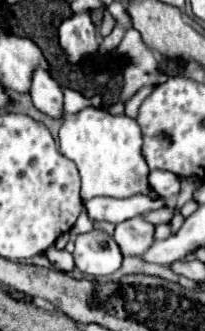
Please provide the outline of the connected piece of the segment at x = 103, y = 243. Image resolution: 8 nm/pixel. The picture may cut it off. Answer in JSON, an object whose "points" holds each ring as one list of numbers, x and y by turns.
{"points":[[93,230,75,238,75,270,87,276,109,276,121,268,123,254,111,234,105,230]]}

